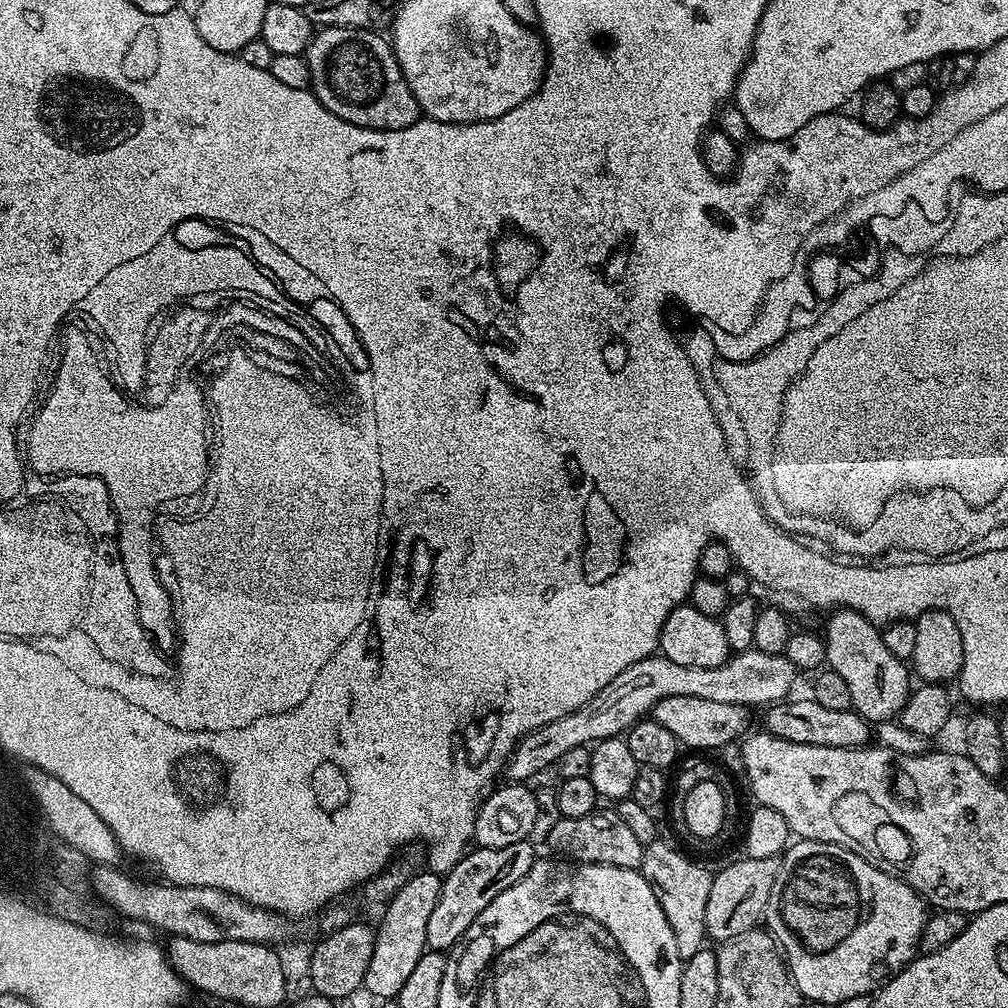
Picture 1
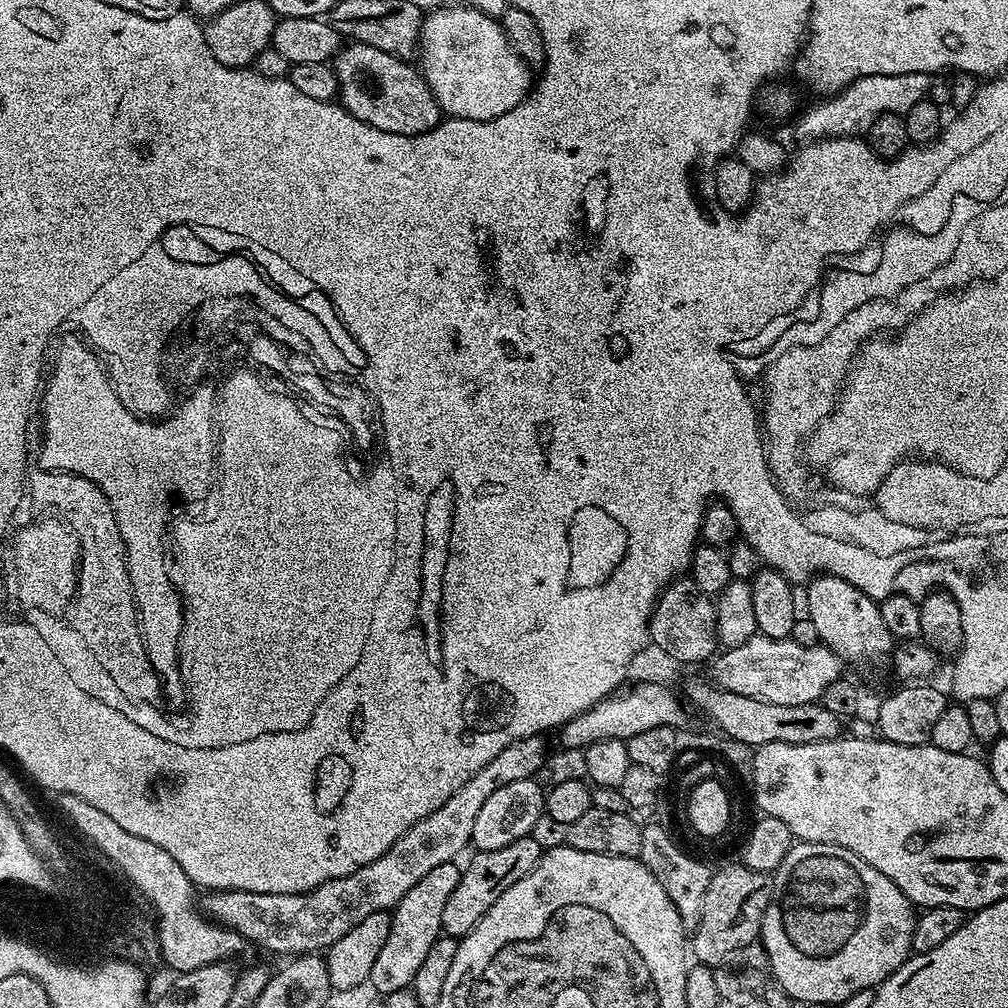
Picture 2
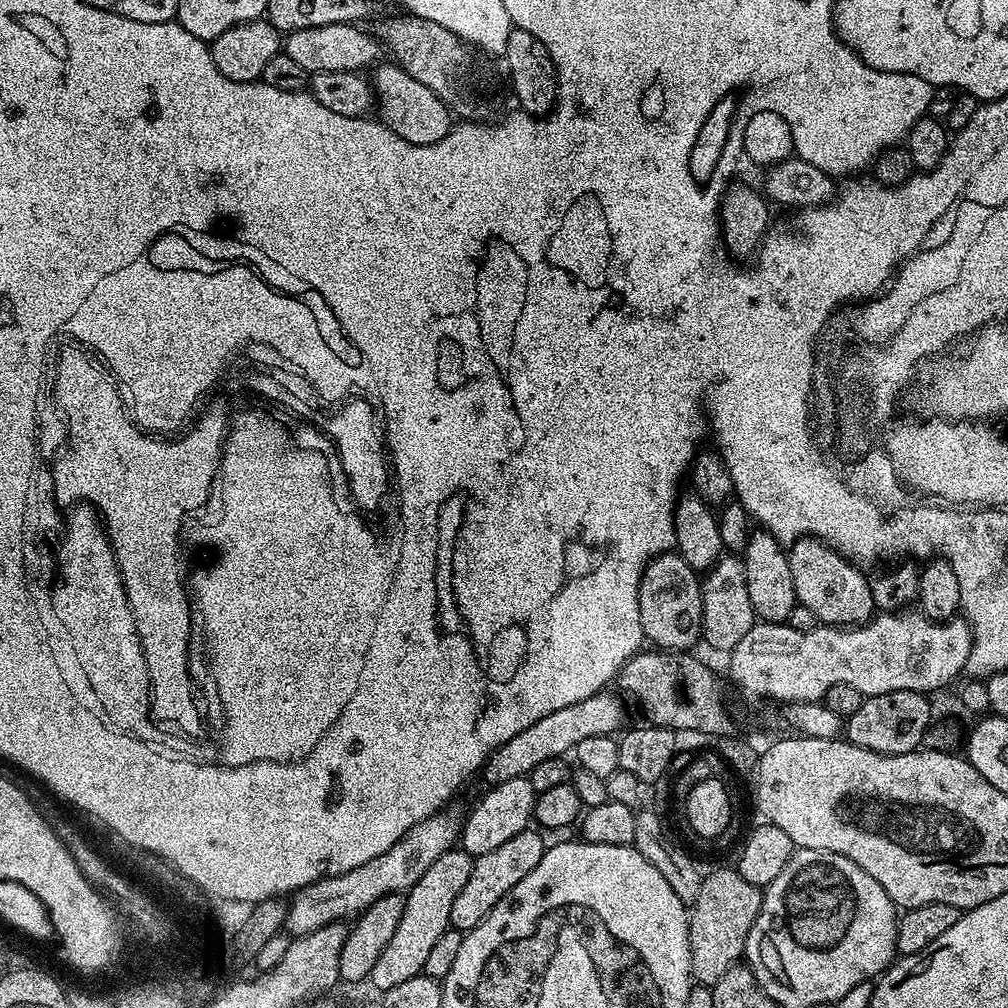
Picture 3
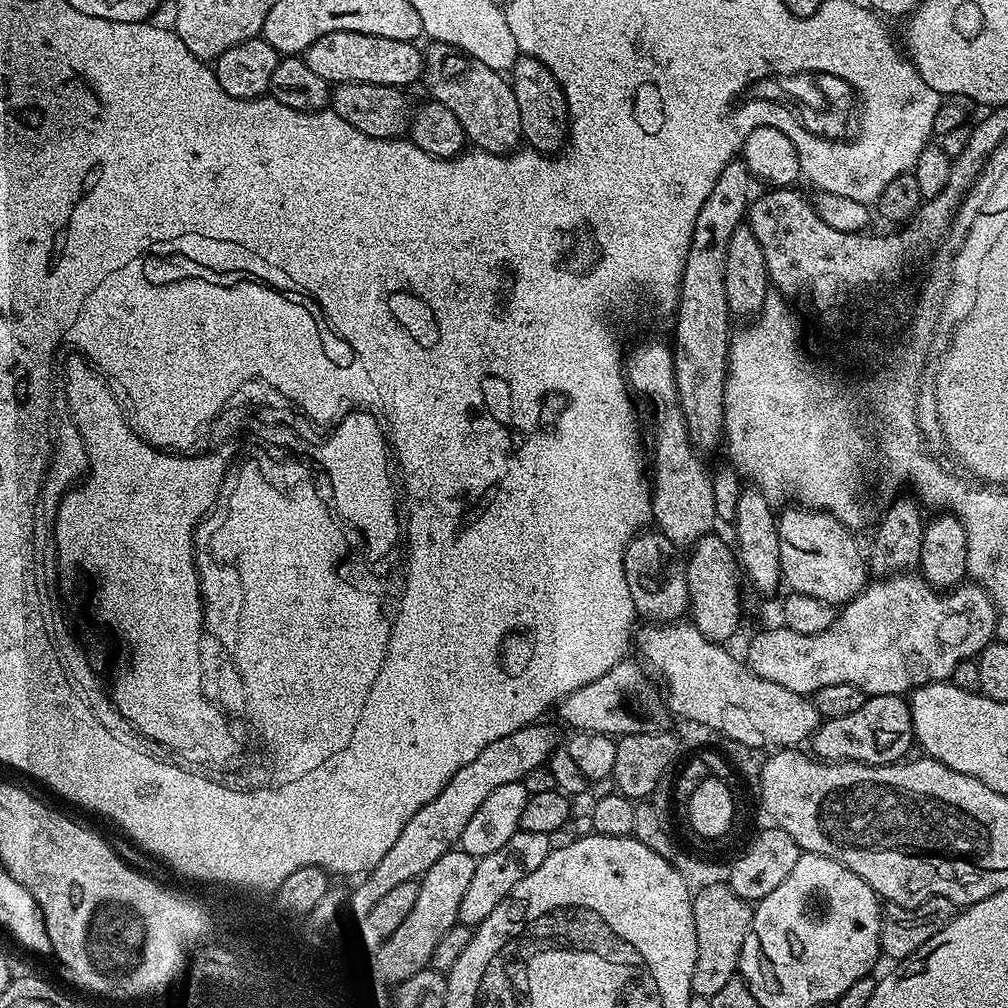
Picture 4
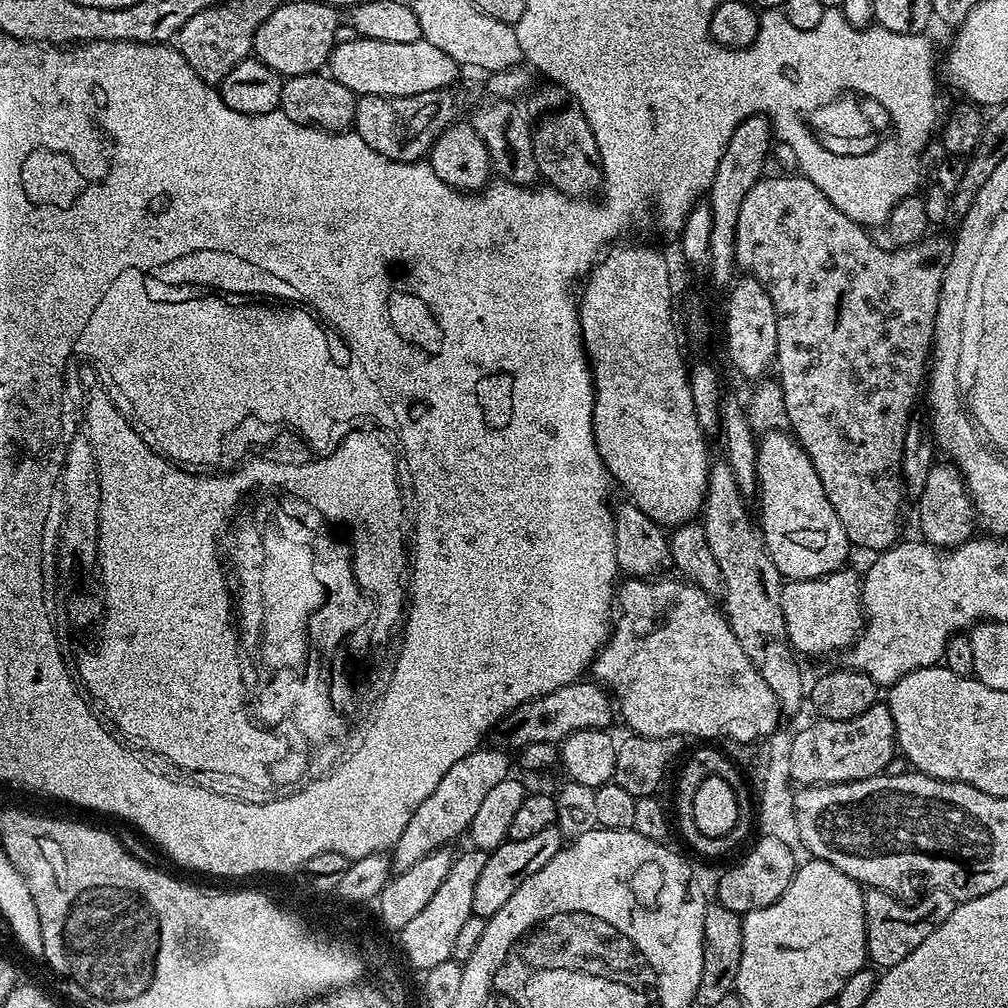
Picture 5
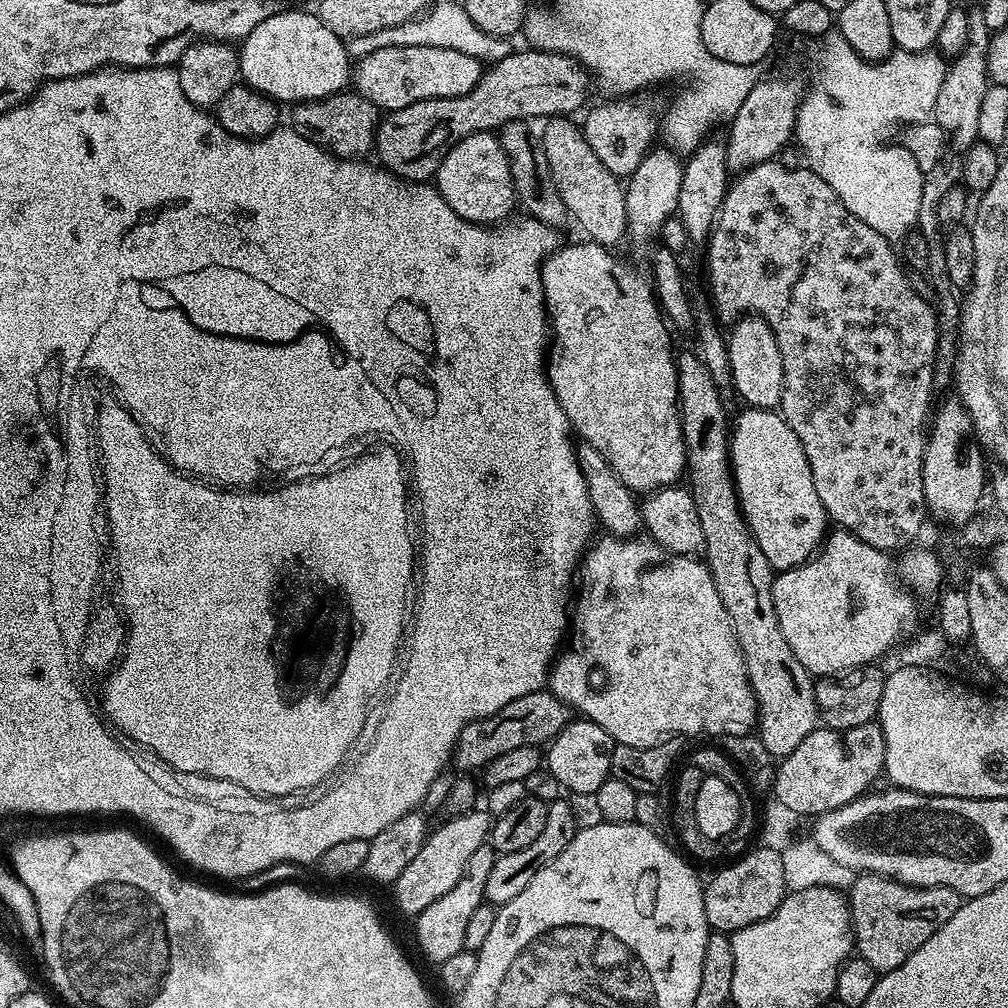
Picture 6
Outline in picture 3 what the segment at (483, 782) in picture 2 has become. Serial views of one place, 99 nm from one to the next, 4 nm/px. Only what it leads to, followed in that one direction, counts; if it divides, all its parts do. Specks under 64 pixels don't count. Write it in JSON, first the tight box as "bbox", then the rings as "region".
{"bbox":[286,807,465,937],"region":[[[445,807],[406,830],[404,837],[394,842],[394,846],[386,850],[386,854],[370,858],[370,862],[354,870],[346,870],[346,874],[325,876],[323,880],[315,880],[299,889],[291,897],[292,904],[290,900],[286,908],[287,931],[293,937],[304,936],[322,929],[322,926],[328,923],[348,922],[359,917],[361,912],[374,906],[374,902],[378,902],[378,898],[386,894],[407,893],[408,889],[418,882],[418,878],[422,878],[422,874],[426,874],[426,870],[430,870],[430,866],[434,866],[434,862],[442,858],[442,854],[457,847],[465,817],[462,812],[460,814],[458,809],[452,807]]]}

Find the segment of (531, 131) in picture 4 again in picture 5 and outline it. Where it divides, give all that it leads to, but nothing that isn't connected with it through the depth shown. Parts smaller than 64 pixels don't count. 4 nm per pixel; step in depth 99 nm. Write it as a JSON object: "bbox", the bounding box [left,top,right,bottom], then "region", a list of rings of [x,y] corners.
{"bbox":[526,83,602,197],"region":[[[563,83],[546,85],[531,98],[528,108],[526,104],[526,110],[532,126],[534,160],[541,179],[568,196],[591,197],[591,192],[595,188],[597,191],[602,184],[600,155],[590,124],[586,122],[586,114],[582,114],[567,87]]]}

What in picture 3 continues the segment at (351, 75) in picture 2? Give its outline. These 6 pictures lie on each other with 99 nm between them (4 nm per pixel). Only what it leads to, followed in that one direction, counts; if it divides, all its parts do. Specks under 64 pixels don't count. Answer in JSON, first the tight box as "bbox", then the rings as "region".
{"bbox":[370,62,454,144],"region":[[[395,62],[378,64],[372,74],[370,83],[378,110],[380,106],[378,119],[381,124],[394,130],[398,138],[406,138],[406,142],[411,144],[437,144],[439,140],[446,138],[446,134],[454,126],[454,120],[448,105],[438,98],[438,94],[434,94],[434,90],[430,90],[430,86],[422,86],[422,82],[410,78],[410,74],[406,74],[406,70]]]}

